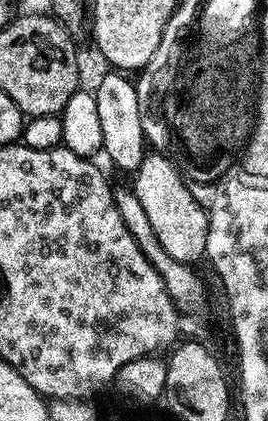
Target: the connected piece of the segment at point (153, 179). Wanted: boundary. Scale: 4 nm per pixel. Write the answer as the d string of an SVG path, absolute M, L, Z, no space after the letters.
M147 154L138 171L133 173L132 191L136 198L140 198L140 206L144 206L144 214L148 214L148 222L152 225L152 234L156 234L162 249L176 258L176 262L194 266L198 259L201 261L206 255L208 218L200 202L192 198L190 184L180 182L172 168L171 164L166 164L155 154Z

